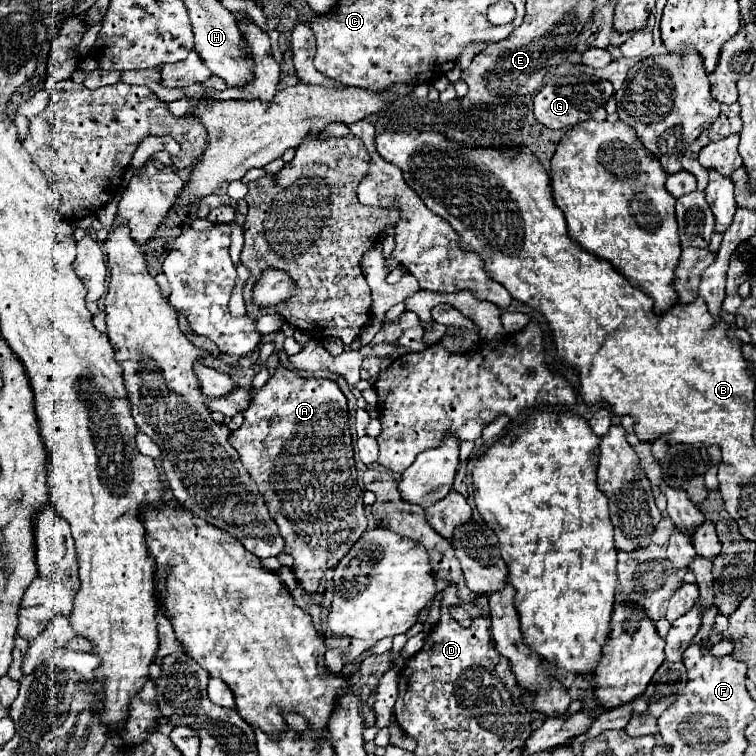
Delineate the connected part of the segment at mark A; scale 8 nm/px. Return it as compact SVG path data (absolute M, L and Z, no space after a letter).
M279 366L275 370L275 374L267 380L267 384L255 392L249 410L243 414L243 426L235 432L231 432L231 446L239 452L239 458L245 466L245 470L251 474L251 478L257 482L261 494L265 496L267 508L271 512L271 518L277 522L279 532L285 540L285 552L291 554L295 558L295 578L297 582L303 586L303 590L307 592L315 592L325 570L327 568L335 568L339 564L339 560L351 550L351 546L361 538L361 534L367 528L367 518L365 518L365 510L363 510L363 490L357 484L357 470L355 470L355 460L353 460L353 446L351 446L351 432L349 432L349 412L347 412L347 398L343 396L343 392L339 390L339 386L333 380L317 380L317 378L299 378L295 372Z

